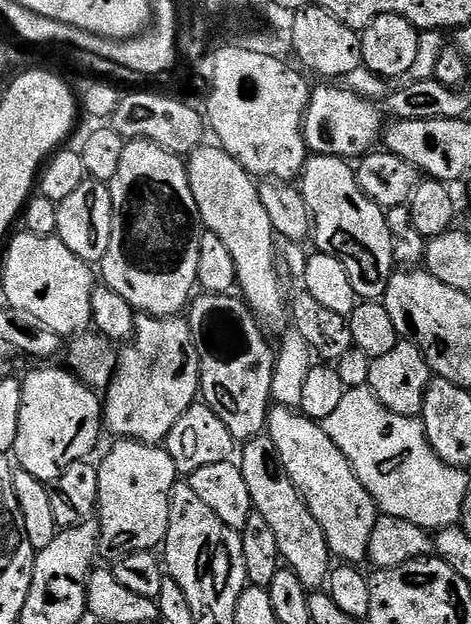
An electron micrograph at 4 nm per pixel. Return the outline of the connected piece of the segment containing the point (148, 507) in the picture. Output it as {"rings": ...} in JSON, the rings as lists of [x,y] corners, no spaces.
{"rings":[[[118,440],[98,466],[100,492],[96,525],[98,552],[104,559],[117,560],[137,550],[161,547],[168,532],[170,493],[180,475],[165,448],[148,442]]]}

